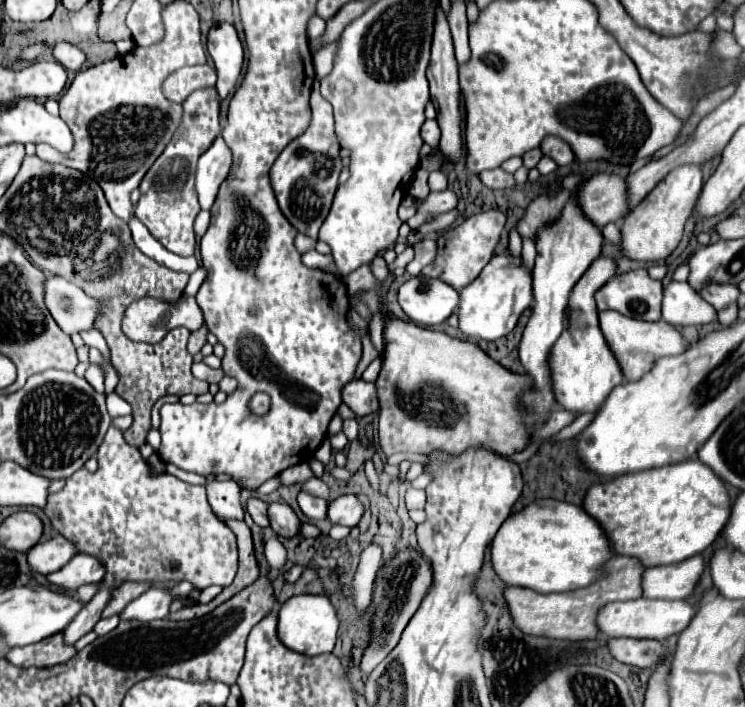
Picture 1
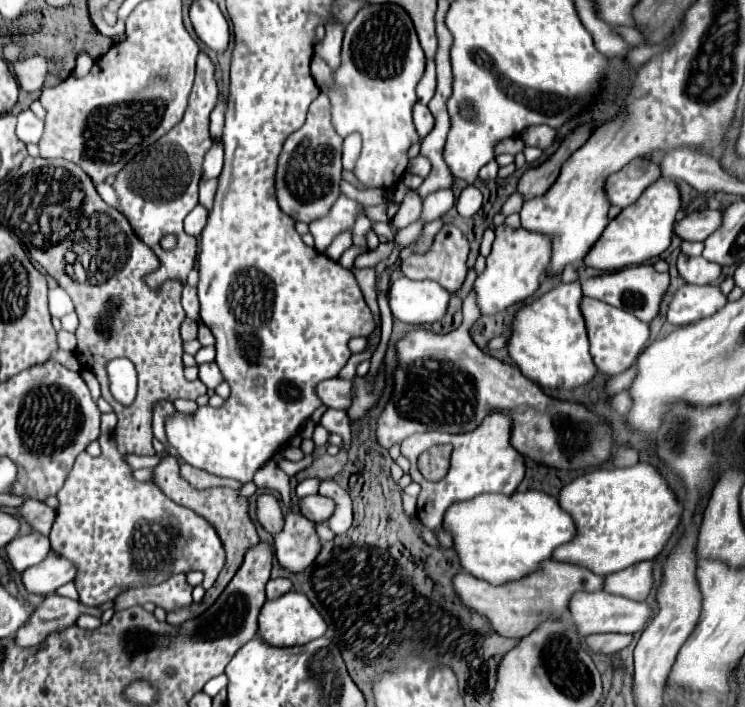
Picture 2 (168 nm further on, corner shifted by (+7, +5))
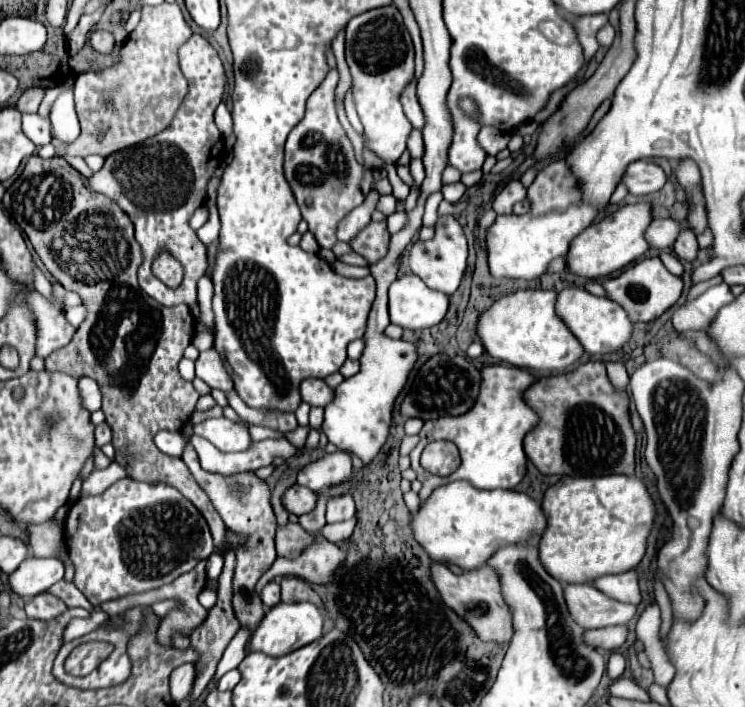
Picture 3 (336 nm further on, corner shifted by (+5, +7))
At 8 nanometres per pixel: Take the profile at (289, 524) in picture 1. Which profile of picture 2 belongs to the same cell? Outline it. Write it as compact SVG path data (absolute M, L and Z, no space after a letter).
M288 513L282 533L274 537L274 548L280 567L290 573L302 573L322 549L316 523L308 521L300 513Z

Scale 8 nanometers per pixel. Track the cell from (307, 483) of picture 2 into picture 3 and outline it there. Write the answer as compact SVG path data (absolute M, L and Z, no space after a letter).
M344 451L328 453L324 459L310 463L298 473L298 485L316 493L346 483L352 477L352 463Z

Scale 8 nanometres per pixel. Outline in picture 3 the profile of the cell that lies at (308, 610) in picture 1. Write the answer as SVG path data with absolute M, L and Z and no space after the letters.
M308 601L278 603L264 615L260 625L256 627L256 631L250 639L250 649L248 651L262 651L262 653L272 655L272 657L286 655L286 653L296 651L296 649L304 647L306 643L312 643L314 639L318 639L322 635L324 621L326 621L324 611L318 609L314 603L308 603Z

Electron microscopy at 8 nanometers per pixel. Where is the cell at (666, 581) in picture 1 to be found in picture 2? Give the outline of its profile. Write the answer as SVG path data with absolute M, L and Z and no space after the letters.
M642 561L604 577L602 589L612 595L628 597L632 601L646 601L646 595L652 589L652 563Z

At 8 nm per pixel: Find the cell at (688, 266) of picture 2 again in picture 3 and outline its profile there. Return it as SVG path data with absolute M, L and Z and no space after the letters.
M688 229L682 231L682 233L678 235L676 243L674 243L674 253L676 253L680 259L684 259L684 261L694 263L694 261L698 259L698 251L700 251L700 247L698 247L696 235L694 235L692 231L688 231Z

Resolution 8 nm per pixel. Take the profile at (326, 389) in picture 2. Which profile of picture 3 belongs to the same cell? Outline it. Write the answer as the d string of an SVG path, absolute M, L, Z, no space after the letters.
M304 379L302 381L302 401L312 407L326 407L334 399L334 389L326 385L324 379Z

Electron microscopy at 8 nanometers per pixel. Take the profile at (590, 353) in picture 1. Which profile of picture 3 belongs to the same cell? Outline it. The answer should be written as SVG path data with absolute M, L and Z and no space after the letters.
M526 289L498 299L478 321L478 335L486 353L514 367L562 373L582 359L582 343L556 313L556 291Z

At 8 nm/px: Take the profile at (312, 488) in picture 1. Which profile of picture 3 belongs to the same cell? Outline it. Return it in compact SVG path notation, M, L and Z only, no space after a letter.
M350 493L338 495L338 497L326 497L326 521L328 523L338 523L338 521L348 521L356 515L354 499Z

